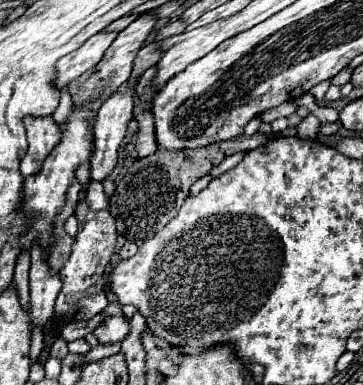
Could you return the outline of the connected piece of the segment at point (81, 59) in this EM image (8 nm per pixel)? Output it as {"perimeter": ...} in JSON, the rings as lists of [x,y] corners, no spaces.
{"perimeter":[[[99,32],[91,36],[87,42],[83,42],[81,48],[65,54],[55,66],[53,88],[61,90],[69,86],[73,80],[77,80],[81,74],[85,74],[89,68],[93,68],[103,58],[105,50],[111,46],[115,36],[115,32]]]}

